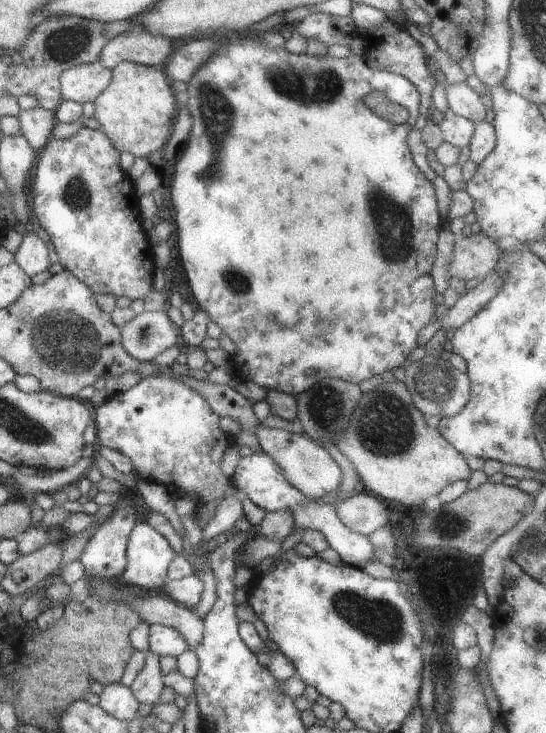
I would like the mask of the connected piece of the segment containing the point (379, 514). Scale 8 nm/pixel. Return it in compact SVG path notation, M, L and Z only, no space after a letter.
M359 489L356 495L334 503L333 508L336 519L345 528L363 536L388 524L389 512L384 501Z

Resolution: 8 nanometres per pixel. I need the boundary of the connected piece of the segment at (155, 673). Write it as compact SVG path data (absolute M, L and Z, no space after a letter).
M145 652L146 659L141 671L135 676L128 689L134 694L135 700L141 703L153 704L164 686L158 665L158 656L152 652Z

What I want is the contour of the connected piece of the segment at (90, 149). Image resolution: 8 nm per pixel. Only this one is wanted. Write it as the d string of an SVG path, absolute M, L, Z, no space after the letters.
M81 127L76 133L64 139L50 138L43 148L37 152L34 161L35 170L33 170L33 188L31 196L31 214L37 218L36 226L42 228L46 237L50 238L53 248L57 254L57 262L70 272L79 282L82 282L89 290L95 293L114 294L116 298L126 296L131 300L135 298L145 298L151 288L151 277L155 269L153 265L152 245L148 242L147 234L141 229L141 218L138 213L137 199L133 188L133 180L124 173L118 165L120 152L109 142L109 139L99 130L92 130L88 127Z

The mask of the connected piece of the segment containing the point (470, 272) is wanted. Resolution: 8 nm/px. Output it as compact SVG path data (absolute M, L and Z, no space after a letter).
M481 231L471 233L466 237L458 236L453 244L452 252L453 258L449 266L452 286L459 279L467 281L475 278L477 281L480 281L487 273L494 270L499 260L499 249L496 242Z

